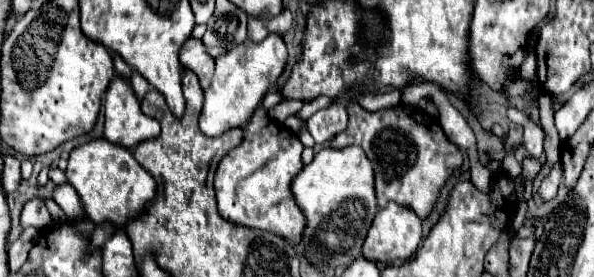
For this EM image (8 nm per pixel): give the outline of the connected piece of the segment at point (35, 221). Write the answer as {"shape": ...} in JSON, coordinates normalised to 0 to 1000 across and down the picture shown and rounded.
{"shape":[[[59,711],[59,718],[52,718],[52,726],[42,733],[39,769],[35,769],[35,812],[39,812],[39,827],[45,827],[45,819],[69,827],[82,798],[86,798],[86,776],[82,776],[82,762],[76,747],[76,718]]]}

